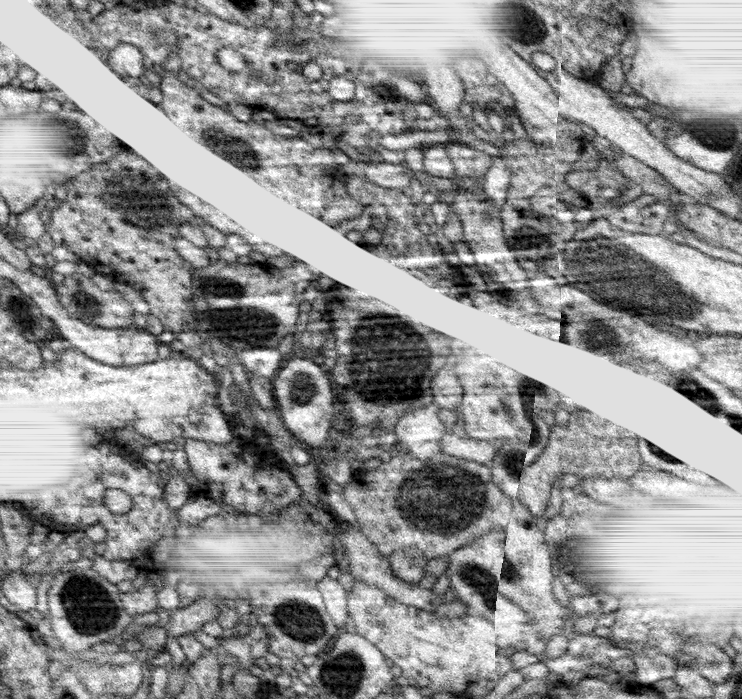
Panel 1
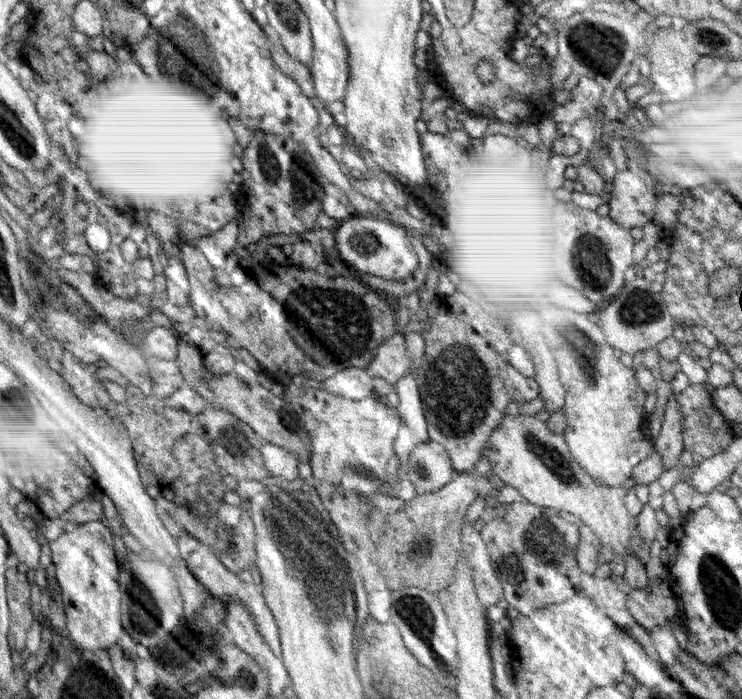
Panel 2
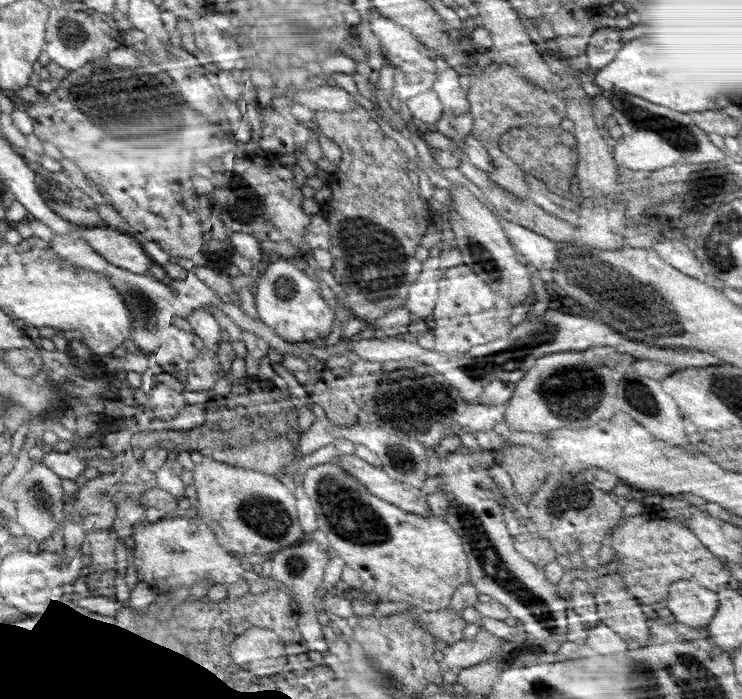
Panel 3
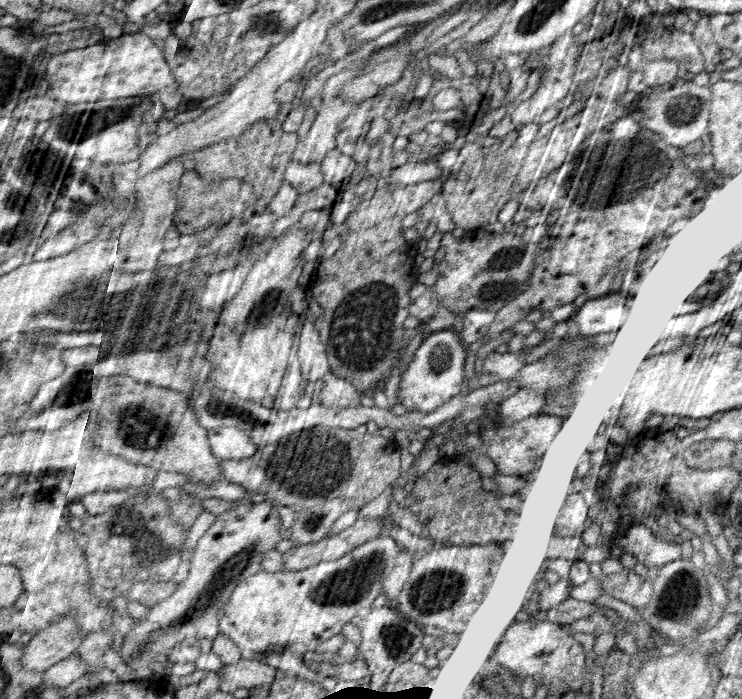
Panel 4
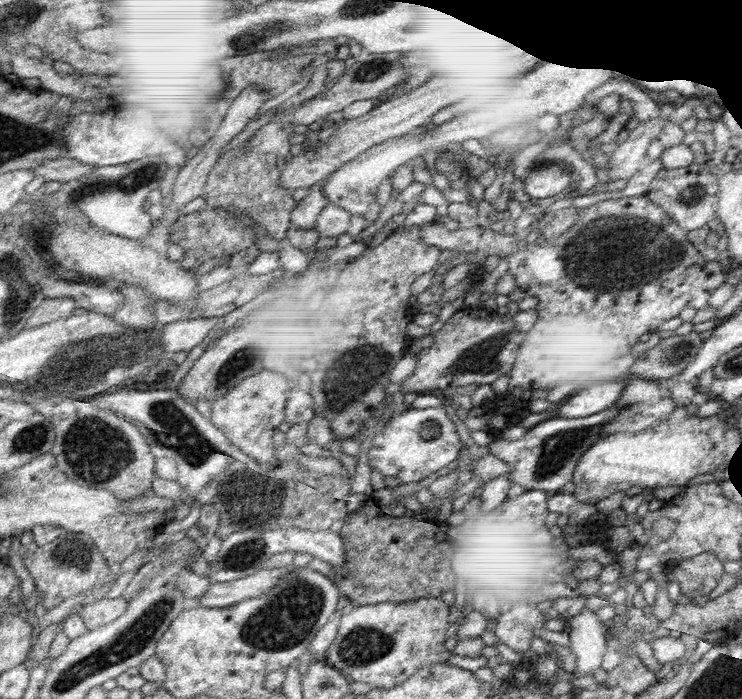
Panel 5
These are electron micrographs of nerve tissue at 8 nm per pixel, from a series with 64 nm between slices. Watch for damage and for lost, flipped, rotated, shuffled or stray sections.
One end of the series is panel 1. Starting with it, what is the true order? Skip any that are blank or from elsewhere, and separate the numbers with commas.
1, 2, 4, 3, 5

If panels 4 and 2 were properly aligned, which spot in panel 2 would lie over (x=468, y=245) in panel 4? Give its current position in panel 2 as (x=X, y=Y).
(x=253, y=207)

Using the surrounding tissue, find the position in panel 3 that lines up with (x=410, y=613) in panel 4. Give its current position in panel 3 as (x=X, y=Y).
(x=287, y=539)

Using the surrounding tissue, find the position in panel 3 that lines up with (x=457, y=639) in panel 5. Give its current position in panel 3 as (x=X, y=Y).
(x=176, y=491)

